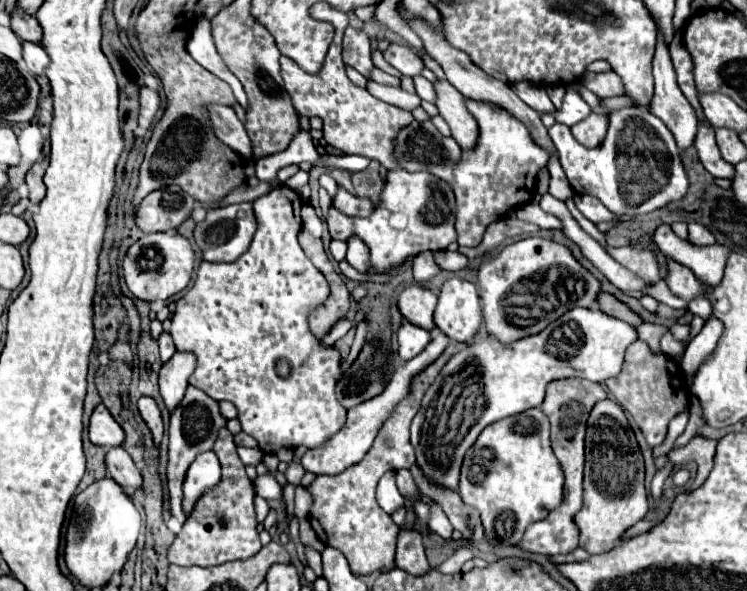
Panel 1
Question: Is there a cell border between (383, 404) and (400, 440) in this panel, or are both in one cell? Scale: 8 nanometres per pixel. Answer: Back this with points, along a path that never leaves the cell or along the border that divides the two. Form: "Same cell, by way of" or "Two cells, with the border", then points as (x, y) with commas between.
Two cells, with the border (364, 456), (372, 447), (382, 424), (385, 424), (390, 414), (400, 403), (400, 400), (405, 399), (409, 395), (410, 384), (414, 379)

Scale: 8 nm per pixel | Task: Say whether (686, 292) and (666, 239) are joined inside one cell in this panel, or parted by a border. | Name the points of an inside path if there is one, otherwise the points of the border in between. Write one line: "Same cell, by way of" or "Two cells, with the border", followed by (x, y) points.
Two cells, with the border (667, 259), (675, 260), (678, 264), (690, 268), (702, 283), (702, 294)

